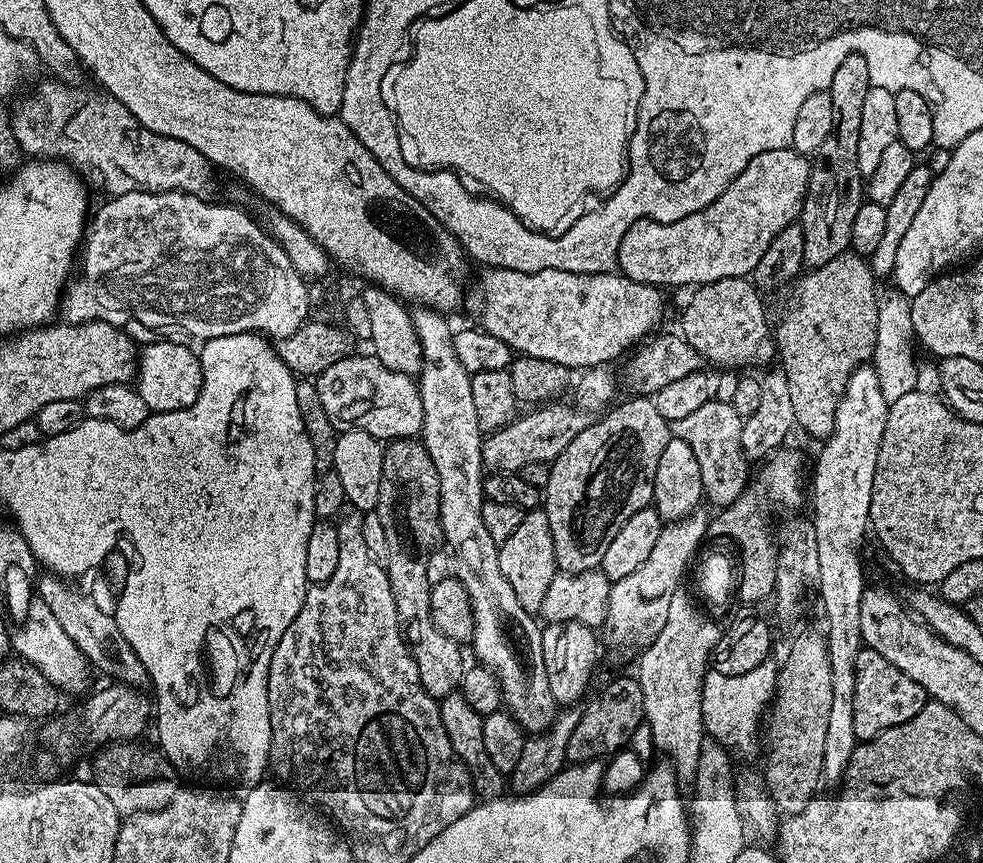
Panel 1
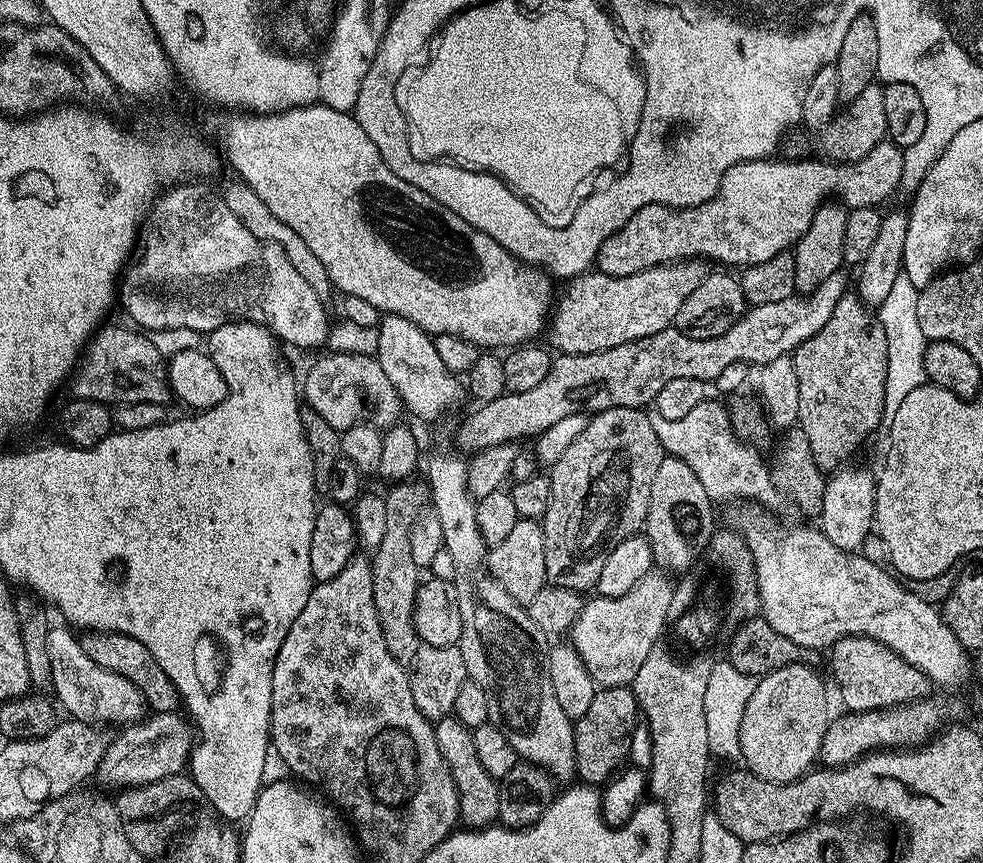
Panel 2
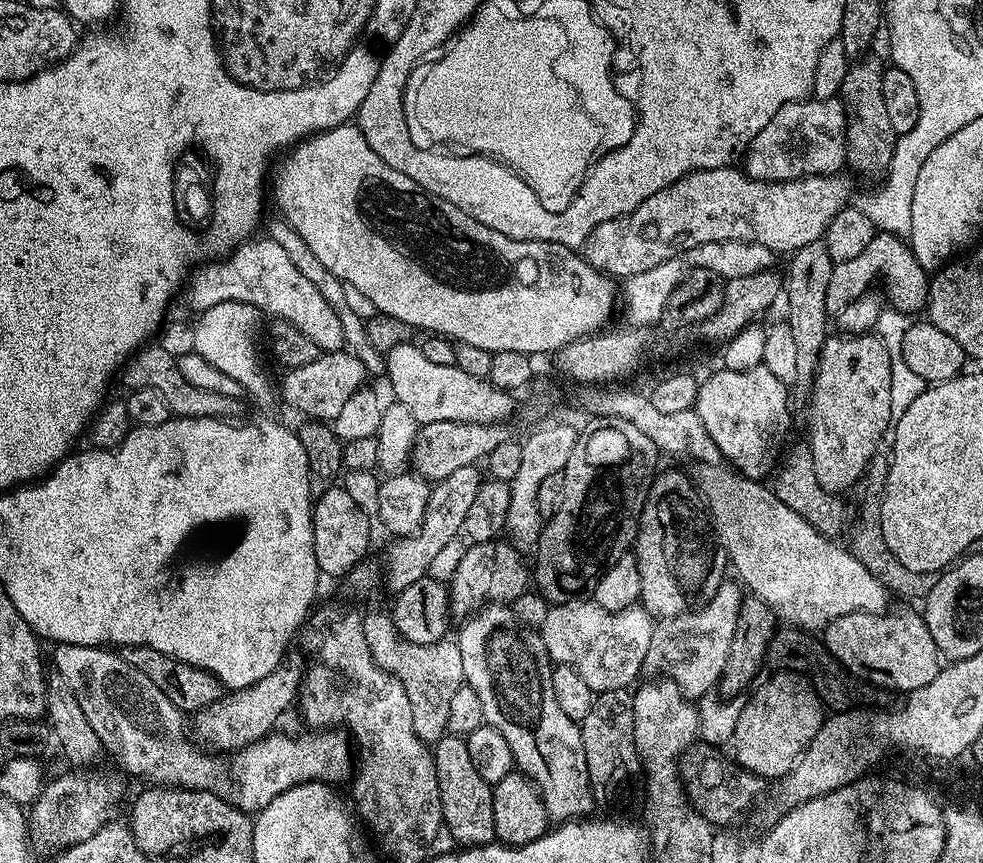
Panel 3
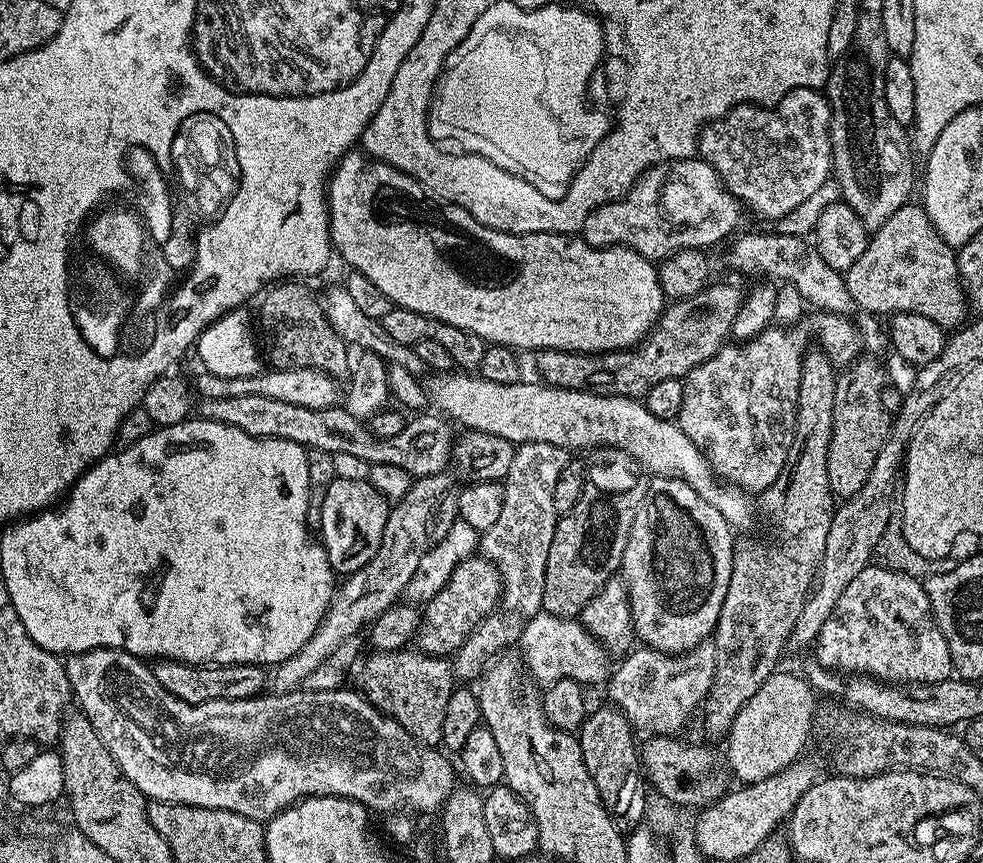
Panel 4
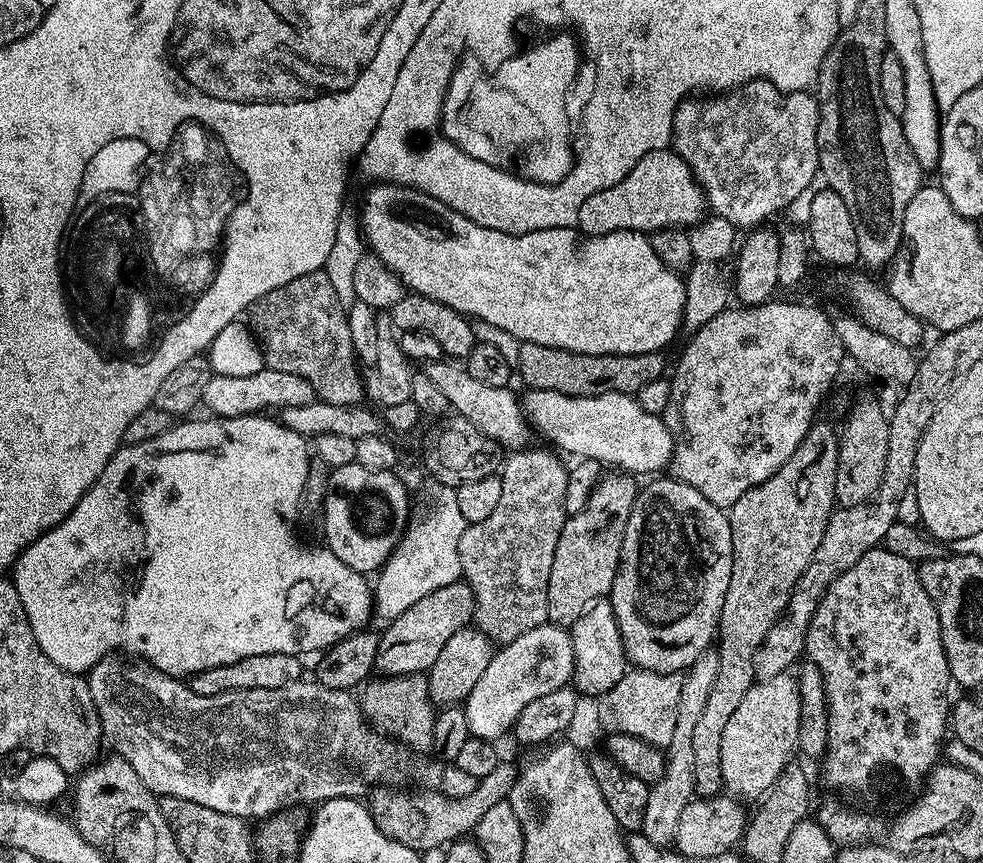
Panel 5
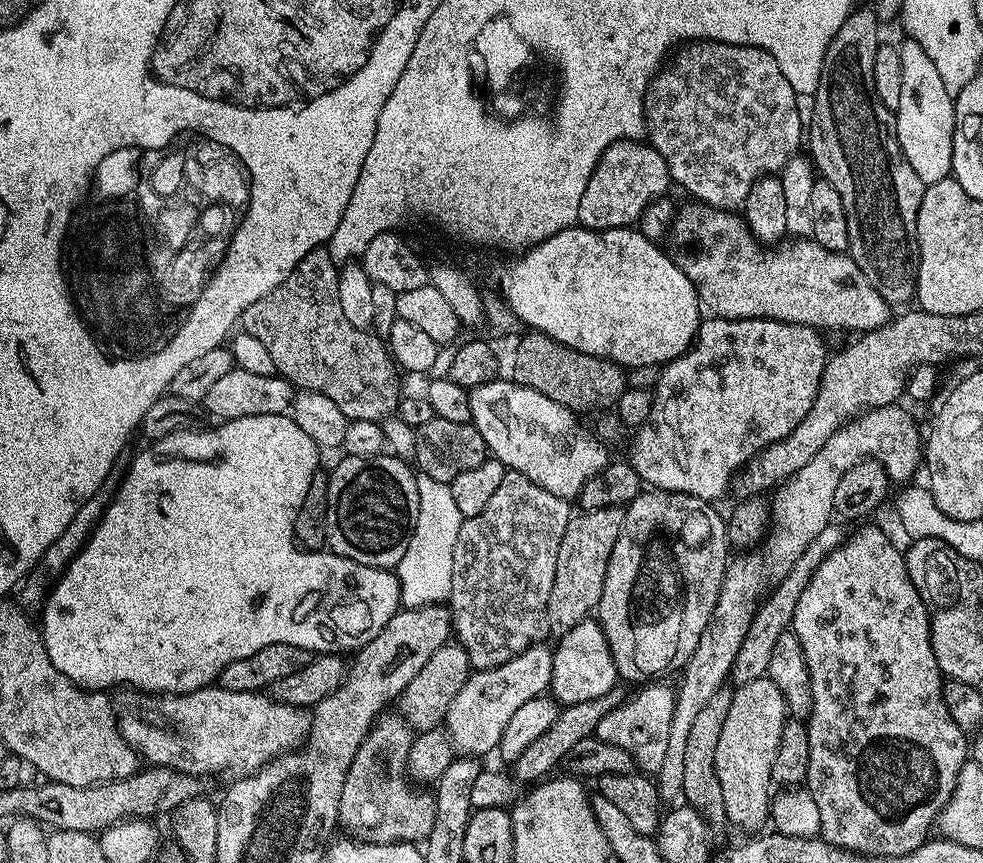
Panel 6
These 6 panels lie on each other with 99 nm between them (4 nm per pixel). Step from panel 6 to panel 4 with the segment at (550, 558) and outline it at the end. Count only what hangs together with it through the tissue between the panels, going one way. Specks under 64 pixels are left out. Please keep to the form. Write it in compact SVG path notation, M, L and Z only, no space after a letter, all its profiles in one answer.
M550 442L519 445L514 463L502 481L502 511L490 530L479 533L479 555L500 571L504 612L517 612L531 618L544 607L542 590L546 582L546 557L550 554L550 542L554 542L558 519L554 510L554 482L558 482L558 474L562 474L569 459L569 449Z

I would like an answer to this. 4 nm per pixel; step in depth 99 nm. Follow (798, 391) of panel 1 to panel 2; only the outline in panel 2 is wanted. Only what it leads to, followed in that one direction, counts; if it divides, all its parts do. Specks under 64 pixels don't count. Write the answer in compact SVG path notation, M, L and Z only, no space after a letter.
M845 294L834 306L830 320L814 338L806 338L802 346L791 353L798 376L798 426L806 432L810 447L821 471L831 474L845 467L856 447L883 421L883 396L886 394L887 342L873 309L863 304L859 296Z

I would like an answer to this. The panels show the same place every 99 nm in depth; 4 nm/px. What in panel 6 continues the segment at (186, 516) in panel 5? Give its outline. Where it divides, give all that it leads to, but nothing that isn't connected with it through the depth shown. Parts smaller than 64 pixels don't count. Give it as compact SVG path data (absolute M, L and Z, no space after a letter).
M291 415L282 416L251 416L250 418L238 418L237 420L225 420L215 425L217 428L205 427L203 430L193 430L191 432L175 432L161 440L153 440L132 460L132 465L128 468L128 473L124 476L124 481L116 488L112 500L107 501L104 509L104 515L100 517L99 524L92 529L91 536L84 541L83 548L80 553L69 560L68 567L59 573L56 589L47 596L43 601L44 604L44 624L42 623L42 635L44 637L44 645L46 646L46 654L50 658L50 662L54 662L54 666L58 666L58 670L62 670L62 674L66 674L66 678L70 678L79 688L89 690L108 690L111 684L120 684L116 686L131 686L133 689L141 692L193 692L199 688L209 687L213 682L219 681L222 670L226 666L230 666L230 662L238 662L238 658L250 658L250 654L258 654L258 650L262 650L262 646L274 646L275 644L290 644L295 648L305 650L316 650L320 643L324 640L324 635L340 636L343 632L348 632L348 644L352 650L359 650L367 646L371 640L378 634L378 630L382 630L382 626L386 626L386 622L390 622L390 618L394 618L394 614L400 611L402 607L402 599L400 597L399 582L395 571L386 568L371 568L370 566L362 566L358 562L354 562L345 556L337 556L331 550L321 551L305 551L301 550L296 540L293 539L295 514L300 506L302 506L303 498L310 487L311 476L317 469L321 467L320 455L321 449L317 447L316 442L301 430Z

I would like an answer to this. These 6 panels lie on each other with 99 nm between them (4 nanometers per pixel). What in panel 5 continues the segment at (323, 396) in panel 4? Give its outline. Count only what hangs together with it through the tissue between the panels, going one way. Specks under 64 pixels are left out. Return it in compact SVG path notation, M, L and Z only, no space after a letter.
M260 366L257 372L240 372L235 376L232 372L217 371L206 382L203 407L208 407L213 417L254 416L267 413L268 408L279 410L286 406L306 406L313 403L314 393L306 378L298 378L298 374L286 374L286 370L274 370Z

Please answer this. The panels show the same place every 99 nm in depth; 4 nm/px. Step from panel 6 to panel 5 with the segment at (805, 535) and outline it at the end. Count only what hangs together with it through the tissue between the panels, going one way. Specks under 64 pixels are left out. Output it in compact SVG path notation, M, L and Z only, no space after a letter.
M715 650L704 652L683 673L682 695L678 698L678 718L674 721L674 735L664 757L664 773L656 784L651 785L646 798L646 814L642 814L640 832L650 841L661 846L668 846L676 839L678 818L682 810L696 796L694 786L694 749L693 734L701 714L710 698L710 690L718 678L718 654Z

